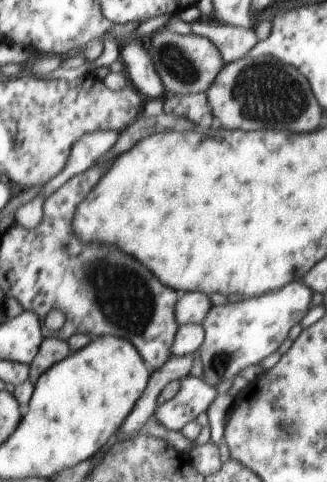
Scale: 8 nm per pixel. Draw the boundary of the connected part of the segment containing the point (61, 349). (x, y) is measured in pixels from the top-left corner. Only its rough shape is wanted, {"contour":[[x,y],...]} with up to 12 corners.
{"contour":[[43,338],[28,364],[29,381],[69,353],[66,341]]}

